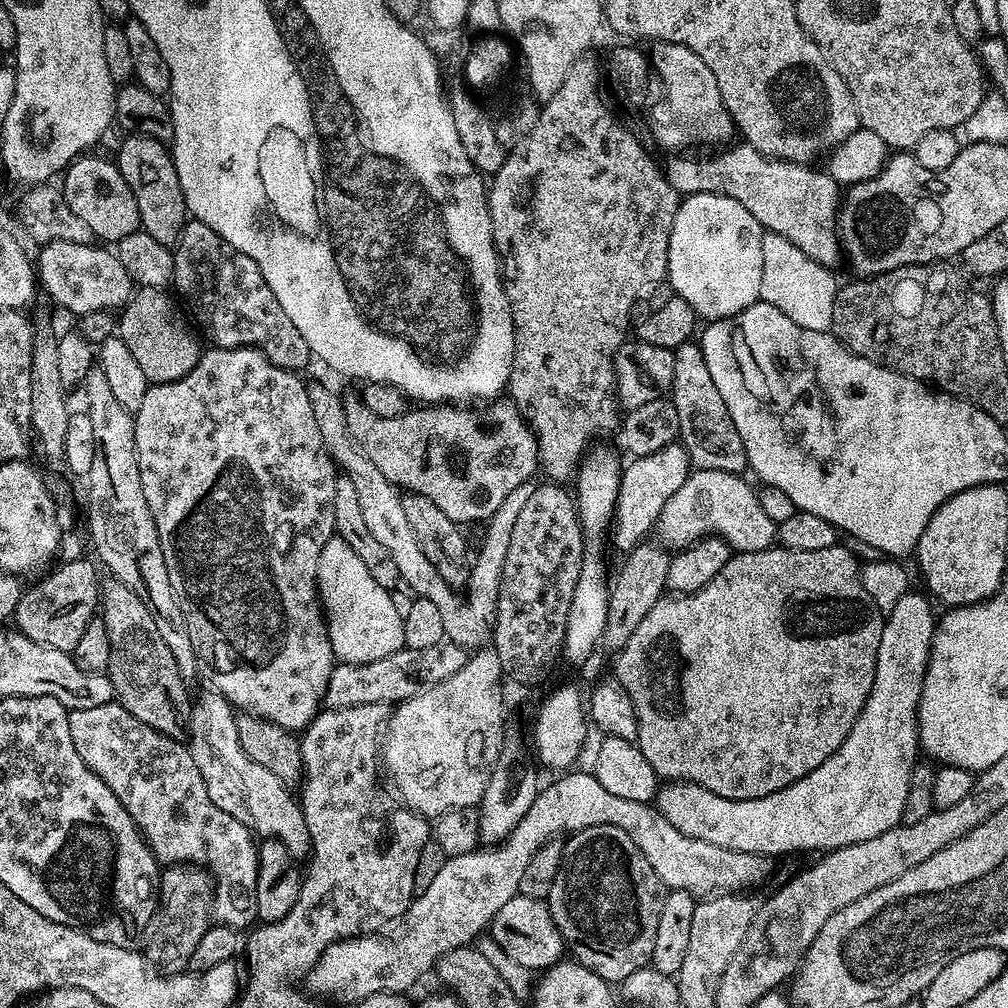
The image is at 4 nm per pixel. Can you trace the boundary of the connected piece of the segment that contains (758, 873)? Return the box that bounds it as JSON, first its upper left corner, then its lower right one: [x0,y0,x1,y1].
[310,771,769,1002]

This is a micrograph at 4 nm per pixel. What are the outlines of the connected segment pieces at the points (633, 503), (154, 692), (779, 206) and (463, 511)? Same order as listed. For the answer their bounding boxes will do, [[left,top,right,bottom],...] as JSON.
[[614,443,689,550],[98,578,192,741],[662,142,842,269],[344,398,538,526]]

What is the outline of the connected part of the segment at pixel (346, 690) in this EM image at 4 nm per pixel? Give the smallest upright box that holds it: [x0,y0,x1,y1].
[322,642,469,708]

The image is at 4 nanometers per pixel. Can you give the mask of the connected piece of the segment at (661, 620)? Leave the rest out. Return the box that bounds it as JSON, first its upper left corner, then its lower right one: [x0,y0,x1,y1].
[614,546,885,800]

